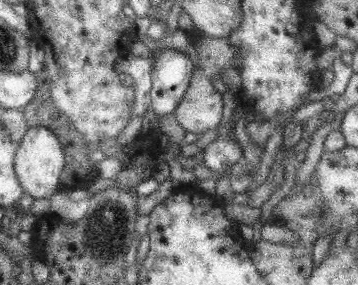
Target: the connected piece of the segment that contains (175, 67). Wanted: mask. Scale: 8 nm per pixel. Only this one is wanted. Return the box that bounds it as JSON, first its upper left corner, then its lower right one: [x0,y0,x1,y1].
[150,49,194,117]

